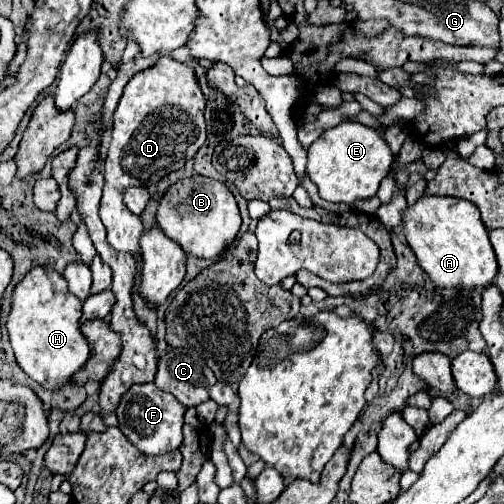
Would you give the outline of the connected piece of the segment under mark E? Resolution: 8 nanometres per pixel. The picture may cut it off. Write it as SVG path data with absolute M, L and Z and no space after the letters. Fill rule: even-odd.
M343 121L333 129L327 129L311 147L307 173L319 189L319 197L329 203L355 203L369 199L377 193L383 177L389 173L393 153L383 137L361 123Z

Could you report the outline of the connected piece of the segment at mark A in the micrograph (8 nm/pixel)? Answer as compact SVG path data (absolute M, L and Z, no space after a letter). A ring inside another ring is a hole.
M423 195L403 211L403 235L419 267L437 287L483 289L497 275L497 261L477 205L459 197Z

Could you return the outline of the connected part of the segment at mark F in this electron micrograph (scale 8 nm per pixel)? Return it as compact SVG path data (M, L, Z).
M155 383L145 385L133 385L123 397L117 407L117 419L119 429L125 433L125 437L145 455L163 455L169 451L179 449L183 441L183 413L185 407L171 395L155 387Z

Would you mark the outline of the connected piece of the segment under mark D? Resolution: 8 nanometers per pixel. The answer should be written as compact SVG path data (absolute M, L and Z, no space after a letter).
M171 59L159 61L137 73L123 89L113 117L113 139L103 161L103 197L101 219L107 227L107 241L115 251L139 255L139 237L145 231L137 215L123 203L123 191L131 185L153 185L161 177L179 171L205 143L205 97L197 83L193 67Z

